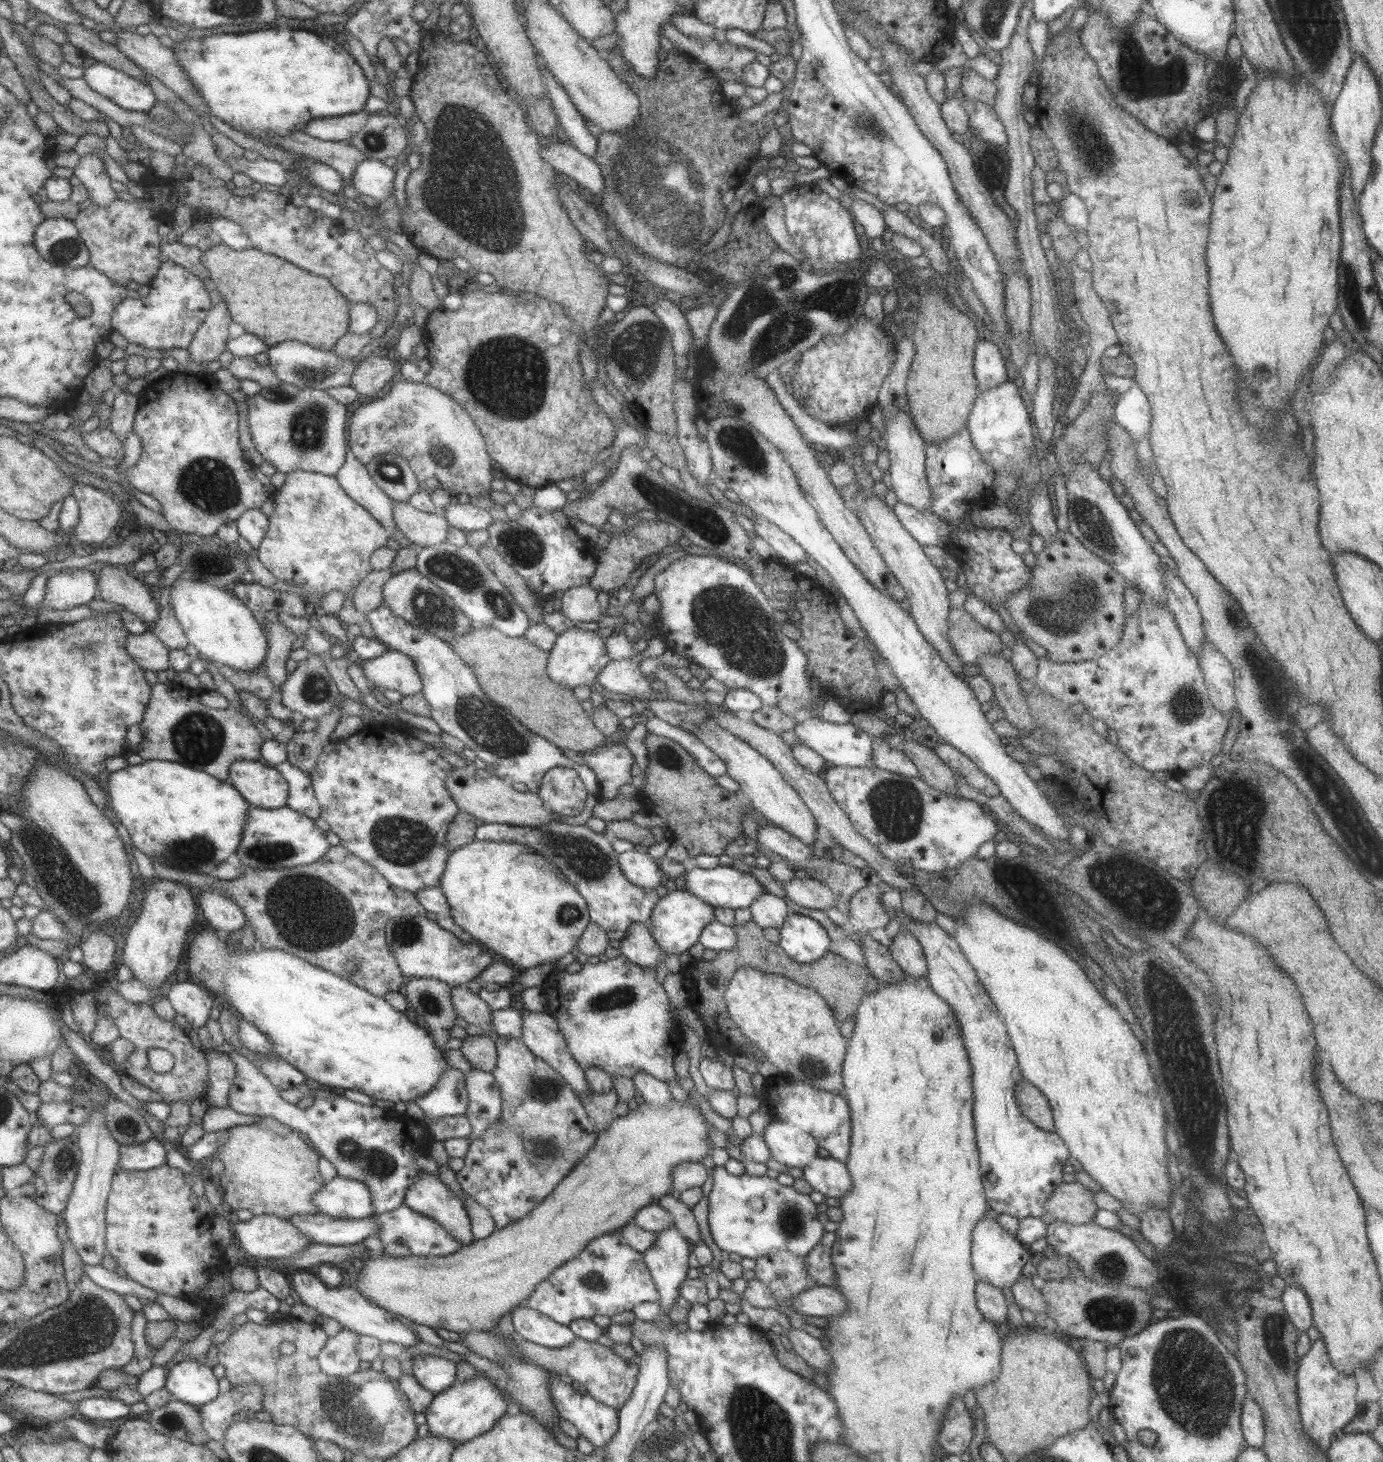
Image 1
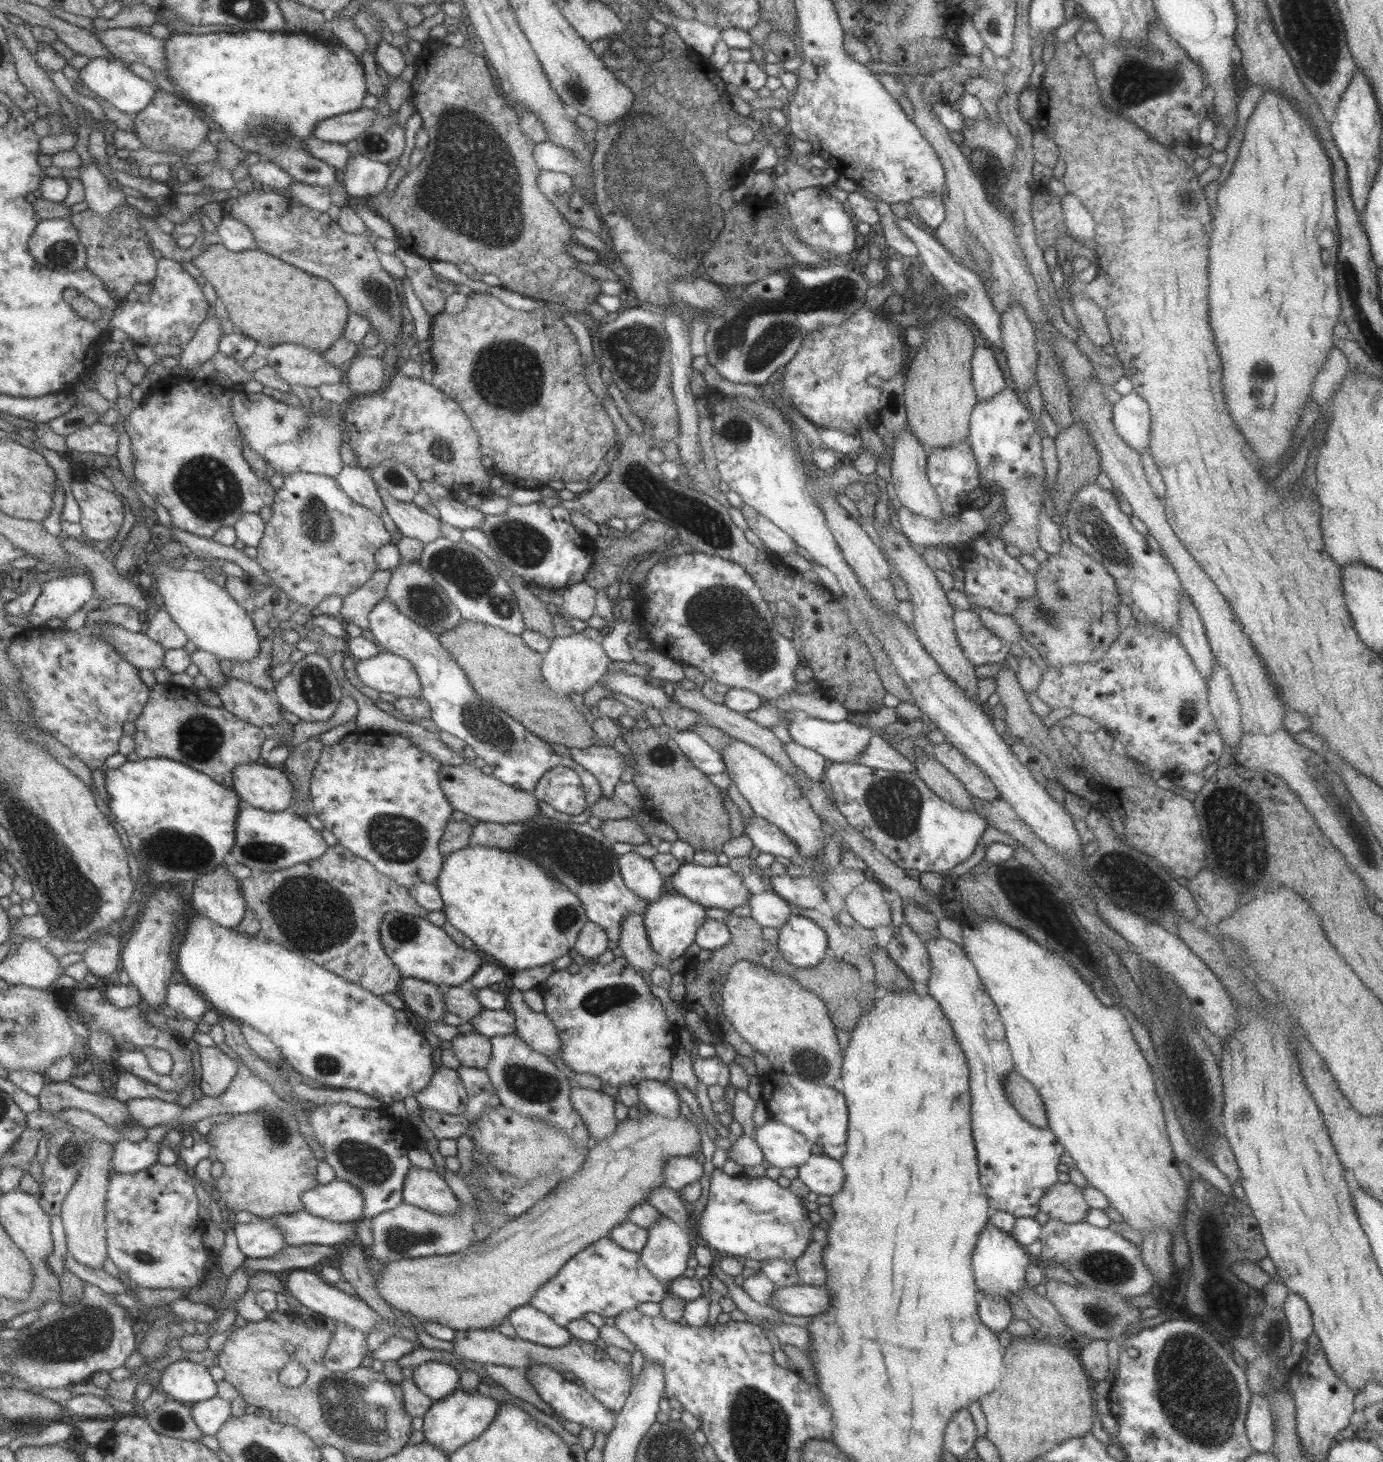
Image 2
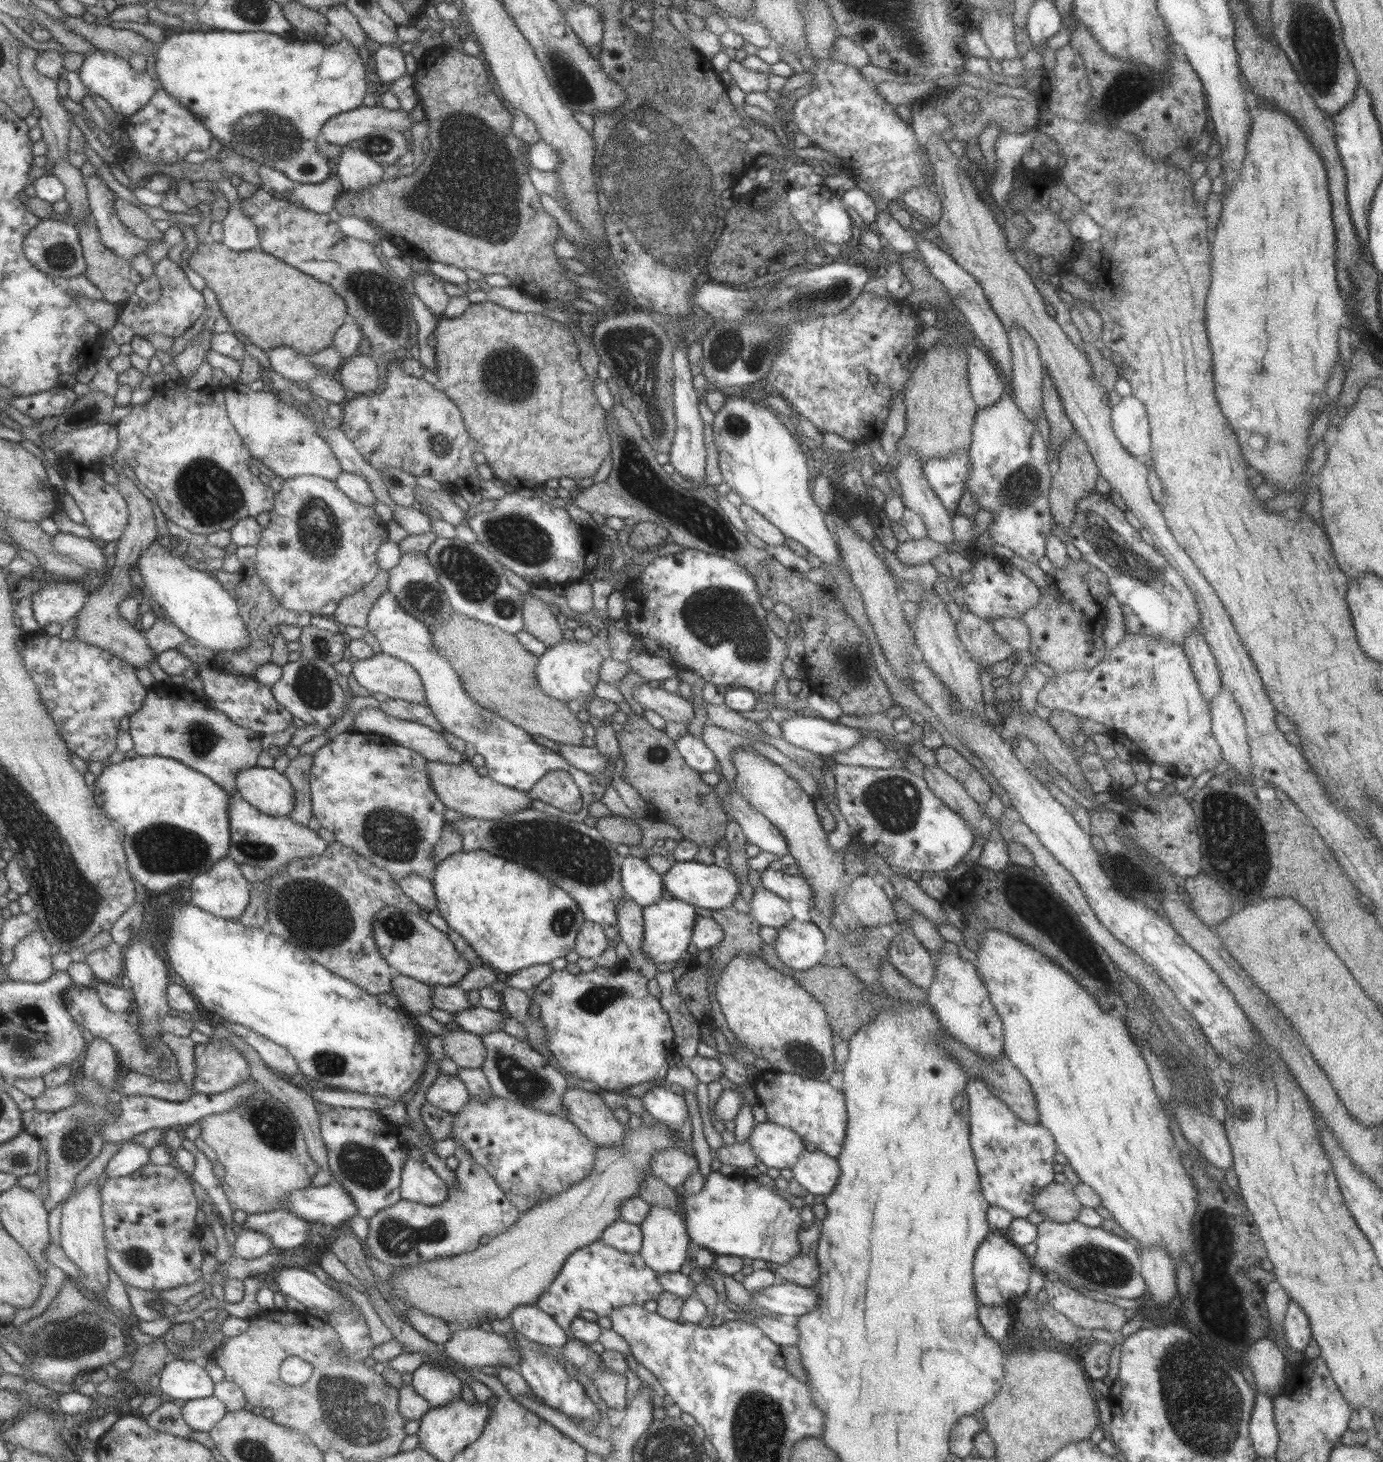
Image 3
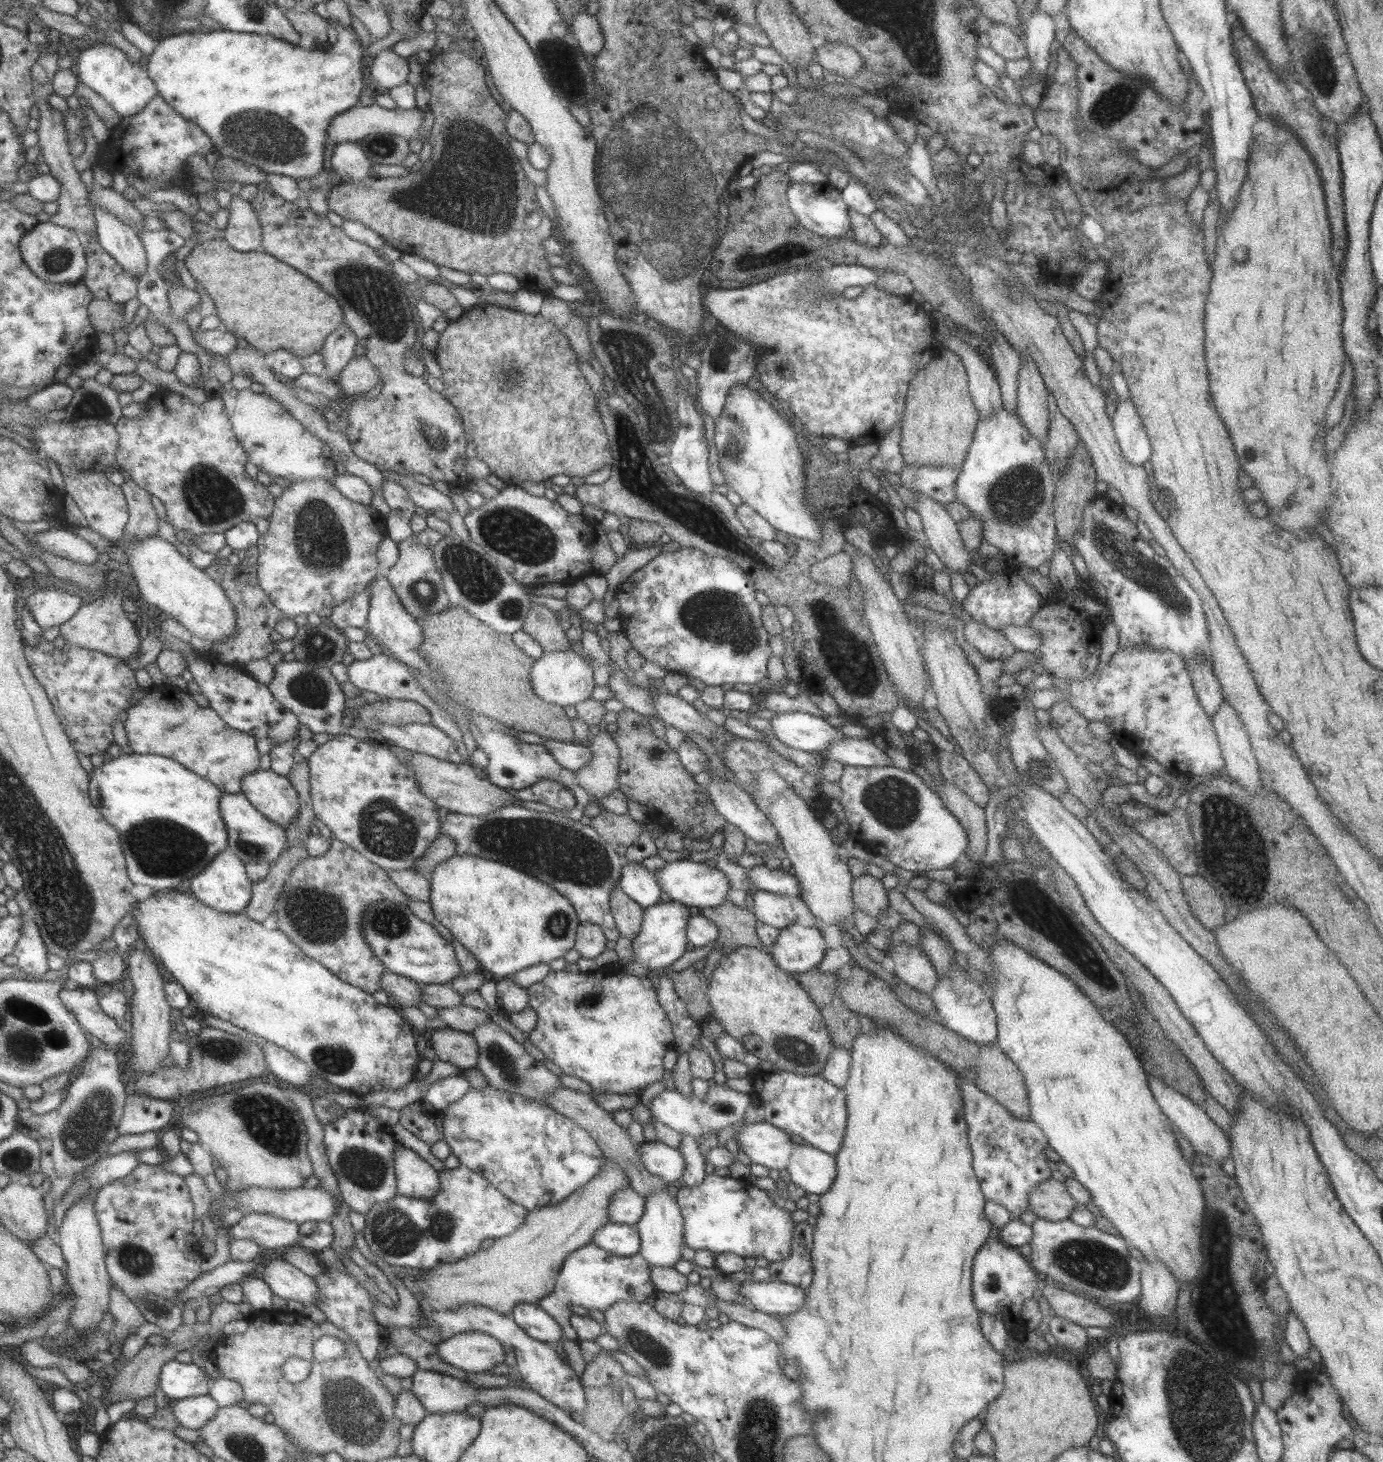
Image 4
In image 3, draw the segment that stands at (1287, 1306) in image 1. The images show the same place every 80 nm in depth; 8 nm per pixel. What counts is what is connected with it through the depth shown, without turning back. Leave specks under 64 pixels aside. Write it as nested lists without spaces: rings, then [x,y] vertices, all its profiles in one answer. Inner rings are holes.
[[[1289,1300],[1282,1324],[1288,1348],[1302,1355],[1310,1340],[1310,1326],[1306,1314],[1293,1300]]]

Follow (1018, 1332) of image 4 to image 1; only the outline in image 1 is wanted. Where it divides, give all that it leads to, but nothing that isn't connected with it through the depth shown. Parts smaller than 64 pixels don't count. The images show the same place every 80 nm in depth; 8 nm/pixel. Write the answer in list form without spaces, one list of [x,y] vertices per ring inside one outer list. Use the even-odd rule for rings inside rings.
[[[988,1209],[984,1217],[975,1225],[972,1232],[970,1248],[970,1263],[976,1281],[986,1282],[999,1289],[1010,1288],[1022,1275],[1022,1268],[1029,1260],[1030,1250],[1027,1250],[1012,1234],[1003,1230],[996,1221],[992,1209]]]

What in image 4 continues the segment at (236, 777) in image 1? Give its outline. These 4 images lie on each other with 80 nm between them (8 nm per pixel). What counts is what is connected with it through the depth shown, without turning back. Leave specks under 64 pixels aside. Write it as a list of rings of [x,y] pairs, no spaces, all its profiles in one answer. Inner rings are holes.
[[[257,769],[241,779],[240,793],[271,823],[287,827],[299,810],[298,794],[287,776]]]

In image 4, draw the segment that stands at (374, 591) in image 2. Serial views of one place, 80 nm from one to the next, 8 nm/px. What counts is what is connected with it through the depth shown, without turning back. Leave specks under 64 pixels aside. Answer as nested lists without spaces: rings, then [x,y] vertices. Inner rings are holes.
[[[367,586],[352,598],[337,604],[332,609],[326,623],[341,630],[347,627],[365,629],[369,602],[369,586]]]

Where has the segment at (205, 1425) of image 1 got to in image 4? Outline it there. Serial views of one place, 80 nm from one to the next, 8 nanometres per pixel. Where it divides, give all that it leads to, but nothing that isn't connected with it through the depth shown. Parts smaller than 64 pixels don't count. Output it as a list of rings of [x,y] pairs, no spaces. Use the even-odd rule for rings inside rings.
[[[209,1395],[170,1401],[170,1409],[178,1425],[191,1430],[197,1430],[212,1419],[218,1408],[218,1402]]]

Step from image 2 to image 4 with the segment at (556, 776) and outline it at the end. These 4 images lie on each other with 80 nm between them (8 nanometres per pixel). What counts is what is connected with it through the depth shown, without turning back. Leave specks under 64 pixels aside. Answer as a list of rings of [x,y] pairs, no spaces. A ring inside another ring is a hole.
[[[541,780],[521,790],[506,789],[519,800],[540,802],[556,809],[570,809],[575,804],[575,795],[554,780]]]

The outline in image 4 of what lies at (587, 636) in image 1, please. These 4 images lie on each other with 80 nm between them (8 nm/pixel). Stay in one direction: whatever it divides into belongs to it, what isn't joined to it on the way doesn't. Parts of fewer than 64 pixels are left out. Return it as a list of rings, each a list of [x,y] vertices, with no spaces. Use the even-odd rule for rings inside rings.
[[[571,649],[562,650],[561,652],[543,653],[537,660],[533,661],[530,668],[529,681],[531,681],[533,693],[535,693],[543,702],[556,704],[557,706],[562,707],[576,705],[577,703],[589,699],[593,687],[595,686],[592,673],[594,662],[592,662],[592,658],[588,658],[586,654],[584,655],[588,660],[583,660]]]

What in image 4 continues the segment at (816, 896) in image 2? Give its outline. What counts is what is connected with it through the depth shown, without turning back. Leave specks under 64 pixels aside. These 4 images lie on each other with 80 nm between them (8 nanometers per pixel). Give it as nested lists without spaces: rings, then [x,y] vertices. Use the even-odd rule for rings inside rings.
[[[764,863],[746,869],[751,888],[766,890],[773,894],[780,894],[792,899],[798,898],[797,879],[781,868],[769,869]]]

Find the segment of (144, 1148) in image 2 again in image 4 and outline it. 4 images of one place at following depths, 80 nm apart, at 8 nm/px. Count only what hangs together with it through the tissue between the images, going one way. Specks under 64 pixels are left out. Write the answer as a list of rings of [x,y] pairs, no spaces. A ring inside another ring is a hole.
[[[131,1149],[111,1156],[106,1155],[85,1169],[84,1174],[88,1177],[89,1187],[93,1187],[93,1190],[100,1190],[132,1174],[140,1164],[135,1156],[135,1150]]]

